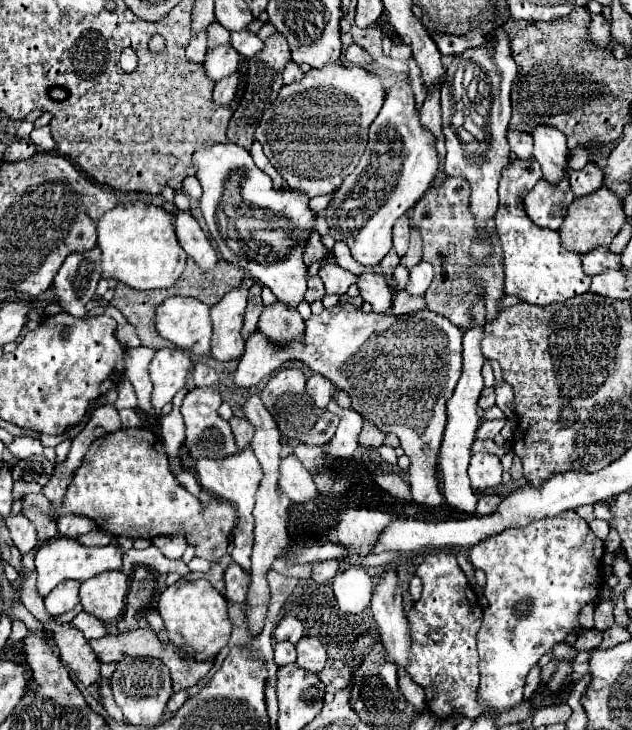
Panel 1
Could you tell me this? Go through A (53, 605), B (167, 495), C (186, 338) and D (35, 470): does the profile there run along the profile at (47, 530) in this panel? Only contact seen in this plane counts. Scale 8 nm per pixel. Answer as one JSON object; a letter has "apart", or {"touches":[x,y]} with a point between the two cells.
{"A":"apart","B":{"touches":[41,511]},"C":"apart","D":"apart"}

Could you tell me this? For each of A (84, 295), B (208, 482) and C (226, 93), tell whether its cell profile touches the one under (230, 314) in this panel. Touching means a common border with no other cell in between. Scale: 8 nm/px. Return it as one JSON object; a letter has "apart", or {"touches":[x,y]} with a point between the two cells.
{"A":"apart","B":"apart","C":"apart"}

